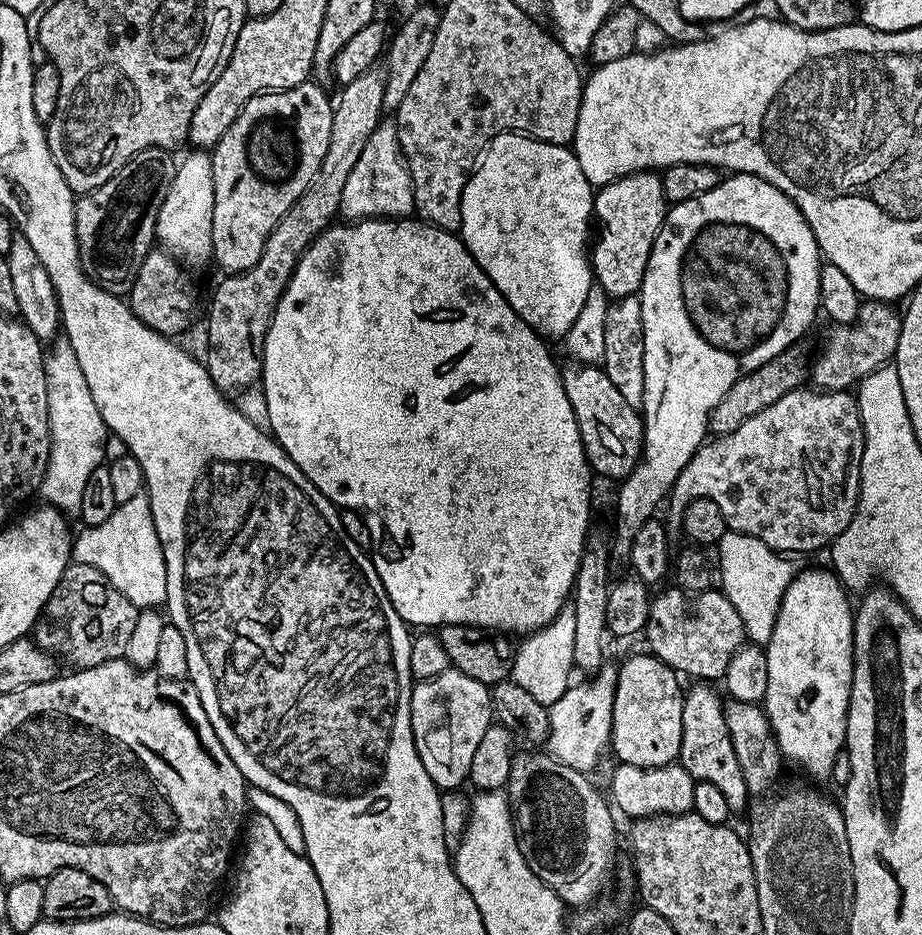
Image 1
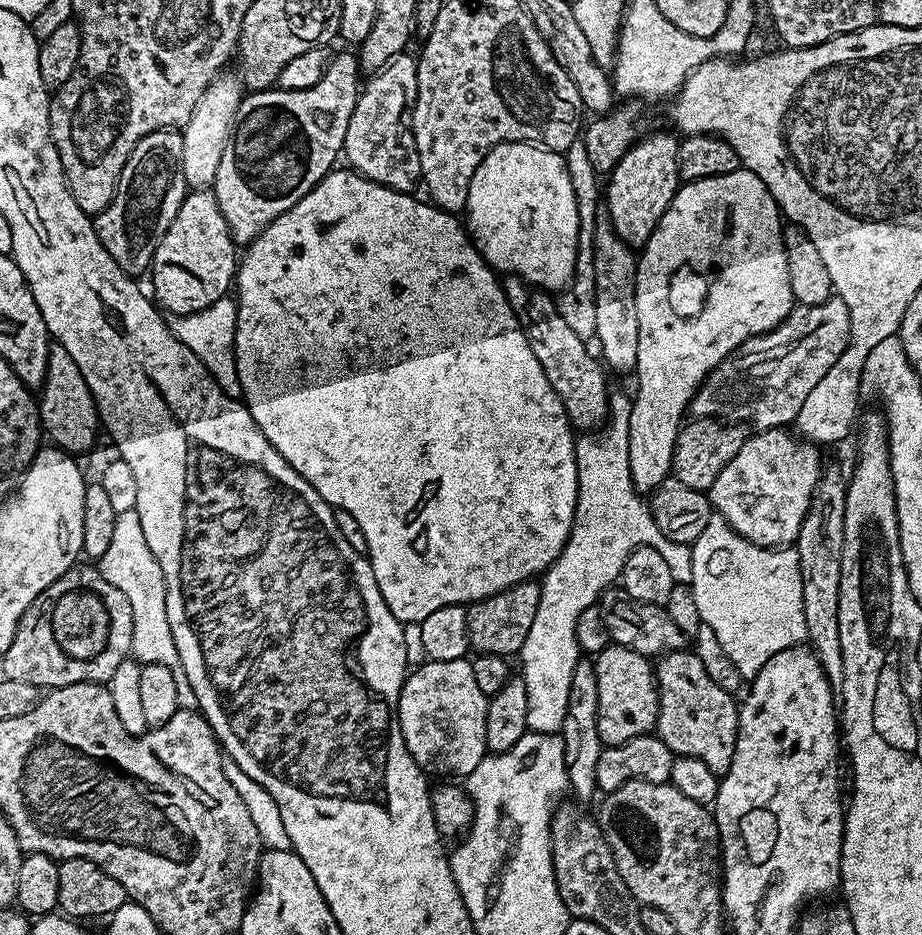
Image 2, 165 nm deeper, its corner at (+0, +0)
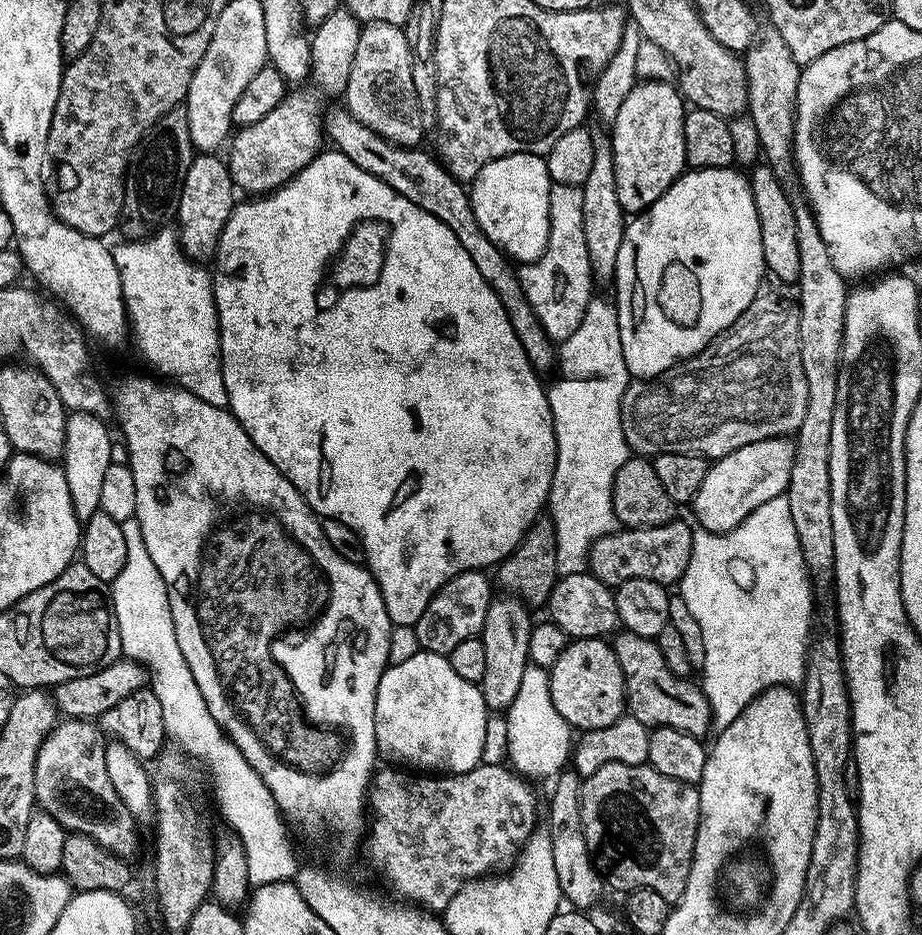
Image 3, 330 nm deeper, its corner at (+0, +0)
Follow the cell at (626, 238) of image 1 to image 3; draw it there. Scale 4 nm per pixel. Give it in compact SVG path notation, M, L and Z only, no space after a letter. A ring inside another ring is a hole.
M640 80L626 94L626 102L618 109L618 114L610 122L612 138L612 157L614 158L614 186L618 186L618 202L625 213L639 214L644 212L664 192L680 179L686 168L684 155L684 114L686 101L677 85L667 80Z

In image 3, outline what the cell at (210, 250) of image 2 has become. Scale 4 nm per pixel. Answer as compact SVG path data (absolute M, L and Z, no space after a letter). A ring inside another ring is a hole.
M216 154L193 155L186 170L186 182L180 188L180 204L174 217L175 223L180 223L178 235L182 250L197 262L208 262L215 257L222 230L238 200L228 165L218 157Z

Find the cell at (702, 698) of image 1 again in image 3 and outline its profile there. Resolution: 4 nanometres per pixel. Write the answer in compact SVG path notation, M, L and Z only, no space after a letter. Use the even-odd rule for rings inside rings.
M620 630L615 633L614 647L616 660L622 666L622 674L624 675L627 715L638 718L638 722L642 722L650 730L653 728L673 728L701 738L707 737L708 731L713 731L712 707L708 704L703 687L699 683L691 684L693 682L691 679L674 674L655 639L639 636L627 630Z

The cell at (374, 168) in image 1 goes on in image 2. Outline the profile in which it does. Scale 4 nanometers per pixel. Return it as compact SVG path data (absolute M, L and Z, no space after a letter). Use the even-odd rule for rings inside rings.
M401 54L395 56L380 72L371 73L372 80L359 89L354 114L350 114L350 126L346 126L343 159L348 159L347 167L353 172L365 176L367 180L378 182L390 190L398 190L409 194L415 193L421 187L420 159L414 142L414 134L410 123L410 109L416 101L418 90L418 74L416 73L417 57Z

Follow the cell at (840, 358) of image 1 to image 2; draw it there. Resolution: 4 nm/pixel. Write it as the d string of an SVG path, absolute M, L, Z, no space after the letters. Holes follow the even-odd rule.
M835 294L818 306L801 304L793 307L775 335L777 340L765 348L760 342L749 342L718 362L693 394L691 415L739 422L756 430L791 425L810 390L842 358L842 350L846 350L850 338L850 310Z

